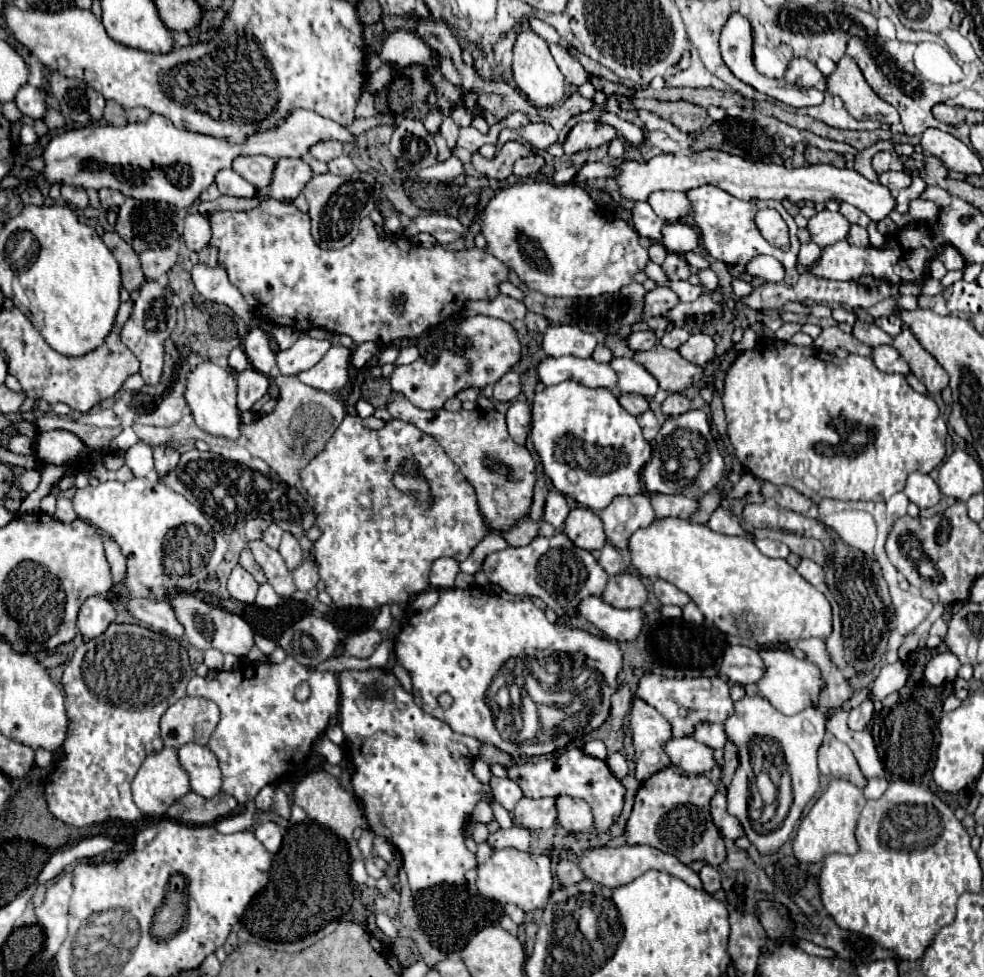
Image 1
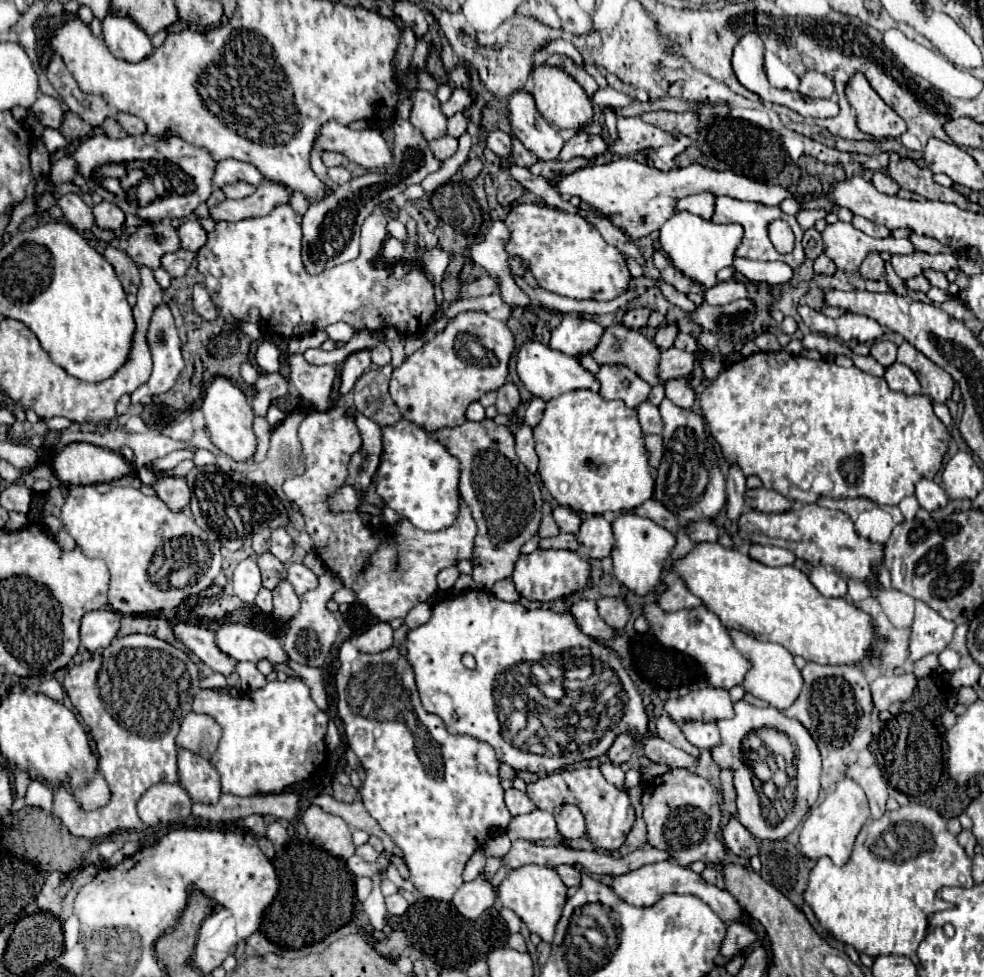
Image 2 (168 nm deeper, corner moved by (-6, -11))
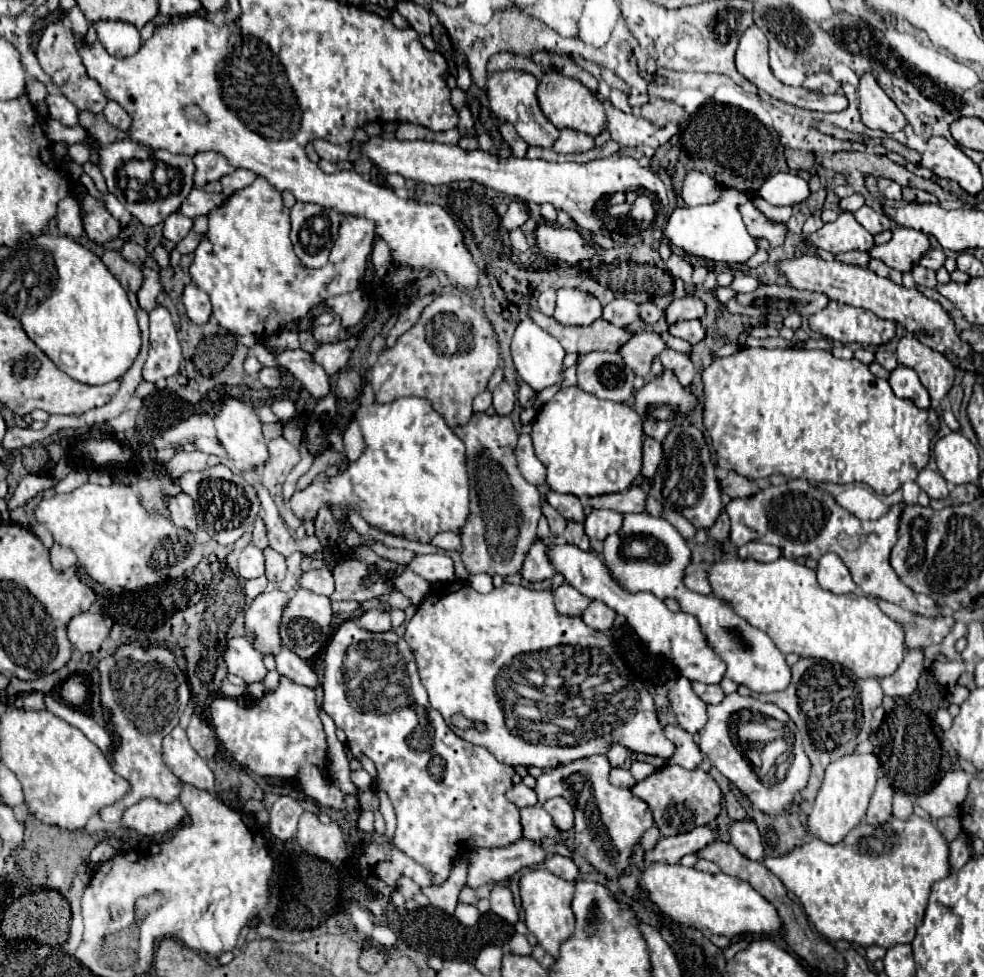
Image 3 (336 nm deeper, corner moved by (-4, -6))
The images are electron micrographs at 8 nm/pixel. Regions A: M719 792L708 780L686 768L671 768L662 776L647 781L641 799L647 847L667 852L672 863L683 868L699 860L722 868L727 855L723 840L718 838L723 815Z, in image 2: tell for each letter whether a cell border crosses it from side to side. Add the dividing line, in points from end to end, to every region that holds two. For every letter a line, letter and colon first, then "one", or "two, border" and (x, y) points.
A: one

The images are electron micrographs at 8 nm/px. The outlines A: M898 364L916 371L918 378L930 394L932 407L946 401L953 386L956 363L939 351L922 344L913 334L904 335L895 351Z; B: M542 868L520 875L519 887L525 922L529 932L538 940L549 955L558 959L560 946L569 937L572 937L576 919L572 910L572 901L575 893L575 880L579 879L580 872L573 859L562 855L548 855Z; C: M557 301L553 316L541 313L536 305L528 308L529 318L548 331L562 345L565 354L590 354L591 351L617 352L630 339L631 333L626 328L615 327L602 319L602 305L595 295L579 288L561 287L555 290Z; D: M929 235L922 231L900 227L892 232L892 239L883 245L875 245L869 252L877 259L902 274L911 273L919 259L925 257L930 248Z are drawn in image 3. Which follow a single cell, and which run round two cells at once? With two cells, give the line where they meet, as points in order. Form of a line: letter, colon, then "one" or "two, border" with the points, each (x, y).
A: one
B: two, border (542, 867), (547, 868), (565, 880), (574, 882)
C: two, border (552, 316), (564, 325), (584, 325), (596, 318), (601, 318)
D: one

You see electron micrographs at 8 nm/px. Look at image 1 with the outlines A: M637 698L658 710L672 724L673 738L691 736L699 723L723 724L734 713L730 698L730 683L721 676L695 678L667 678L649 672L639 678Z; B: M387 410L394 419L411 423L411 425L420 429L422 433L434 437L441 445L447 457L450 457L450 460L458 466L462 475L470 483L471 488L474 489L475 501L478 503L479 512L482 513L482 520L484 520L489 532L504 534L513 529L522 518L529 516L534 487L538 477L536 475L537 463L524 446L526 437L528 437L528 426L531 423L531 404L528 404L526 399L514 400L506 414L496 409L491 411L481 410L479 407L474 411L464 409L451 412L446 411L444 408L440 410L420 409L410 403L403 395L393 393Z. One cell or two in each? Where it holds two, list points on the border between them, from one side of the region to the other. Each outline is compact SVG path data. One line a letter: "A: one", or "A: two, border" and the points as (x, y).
A: one
B: two, border (505, 414), (506, 430), (509, 436), (523, 446)

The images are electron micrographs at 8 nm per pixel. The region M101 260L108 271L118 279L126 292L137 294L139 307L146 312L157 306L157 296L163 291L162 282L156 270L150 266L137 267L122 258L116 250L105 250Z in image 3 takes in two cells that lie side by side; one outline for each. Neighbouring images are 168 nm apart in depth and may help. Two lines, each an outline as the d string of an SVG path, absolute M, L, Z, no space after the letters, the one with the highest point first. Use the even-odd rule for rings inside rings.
M105 250L101 260L106 265L108 271L118 279L122 288L126 292L138 294L144 283L143 267L137 267L122 258L120 252L116 250Z
M150 266L143 267L144 283L138 291L137 298L139 307L146 312L152 311L157 306L157 296L163 291L162 282L156 270Z

